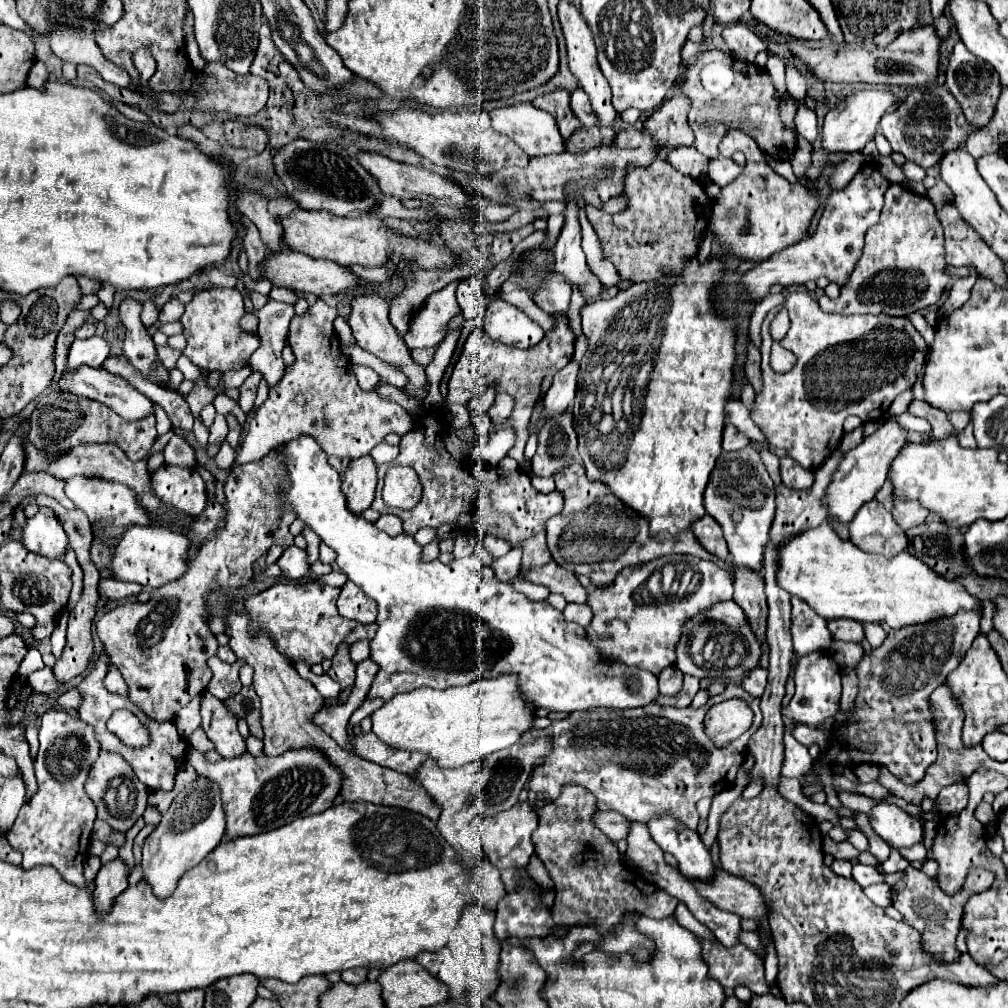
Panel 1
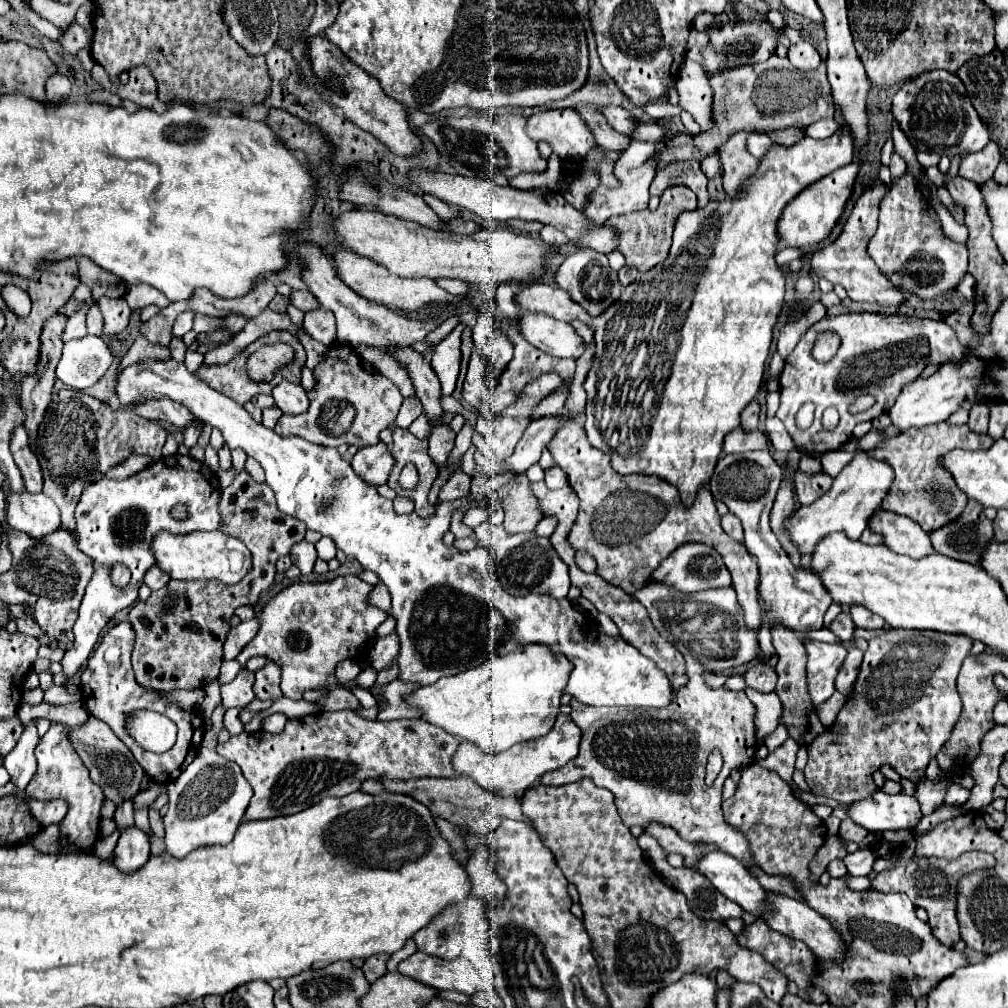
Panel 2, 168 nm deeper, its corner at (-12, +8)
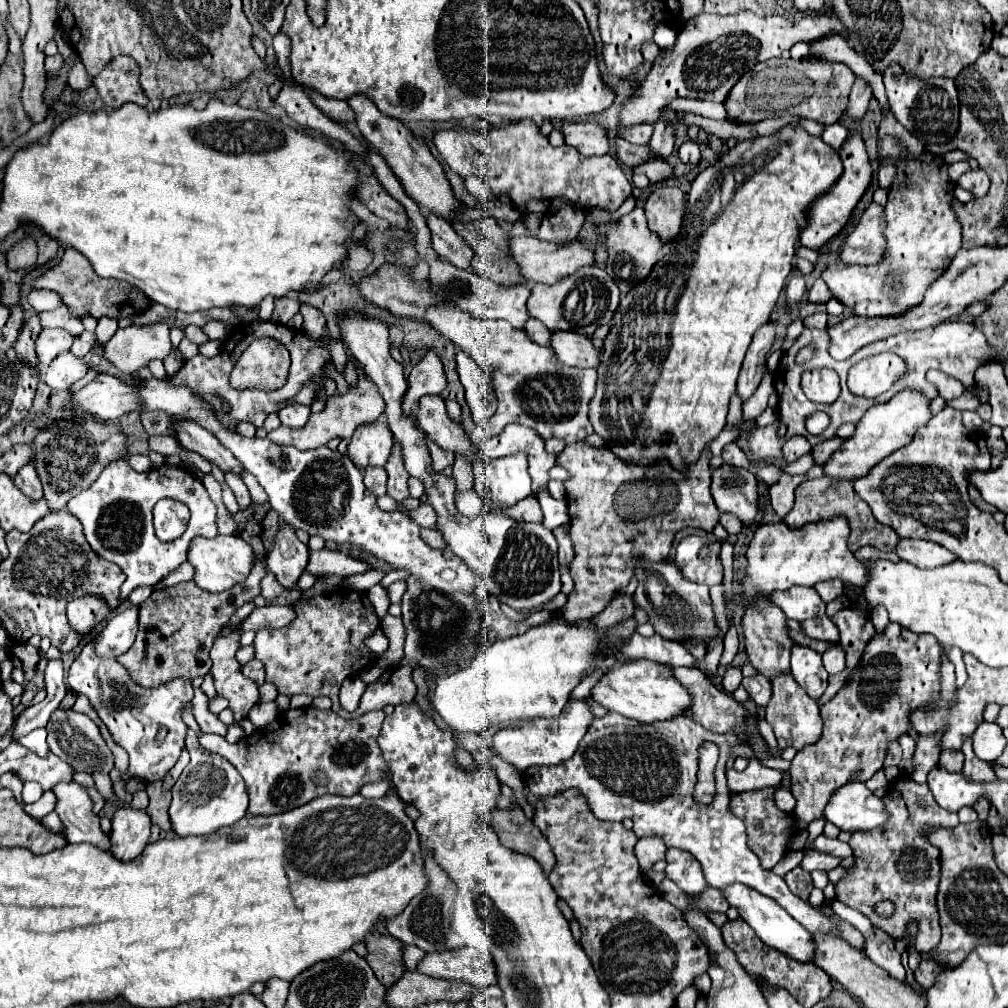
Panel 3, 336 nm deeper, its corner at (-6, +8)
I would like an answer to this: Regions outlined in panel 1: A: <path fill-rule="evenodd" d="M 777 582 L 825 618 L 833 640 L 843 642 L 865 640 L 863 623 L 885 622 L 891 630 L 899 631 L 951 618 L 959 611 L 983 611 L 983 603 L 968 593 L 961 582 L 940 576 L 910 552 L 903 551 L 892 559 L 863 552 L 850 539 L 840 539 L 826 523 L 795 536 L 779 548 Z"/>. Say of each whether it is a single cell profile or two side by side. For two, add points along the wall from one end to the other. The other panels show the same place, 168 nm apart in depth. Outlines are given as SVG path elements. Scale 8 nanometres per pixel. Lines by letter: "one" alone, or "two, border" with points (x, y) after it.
A: two, border (827, 621), (834, 618), (849, 618), (862, 623)

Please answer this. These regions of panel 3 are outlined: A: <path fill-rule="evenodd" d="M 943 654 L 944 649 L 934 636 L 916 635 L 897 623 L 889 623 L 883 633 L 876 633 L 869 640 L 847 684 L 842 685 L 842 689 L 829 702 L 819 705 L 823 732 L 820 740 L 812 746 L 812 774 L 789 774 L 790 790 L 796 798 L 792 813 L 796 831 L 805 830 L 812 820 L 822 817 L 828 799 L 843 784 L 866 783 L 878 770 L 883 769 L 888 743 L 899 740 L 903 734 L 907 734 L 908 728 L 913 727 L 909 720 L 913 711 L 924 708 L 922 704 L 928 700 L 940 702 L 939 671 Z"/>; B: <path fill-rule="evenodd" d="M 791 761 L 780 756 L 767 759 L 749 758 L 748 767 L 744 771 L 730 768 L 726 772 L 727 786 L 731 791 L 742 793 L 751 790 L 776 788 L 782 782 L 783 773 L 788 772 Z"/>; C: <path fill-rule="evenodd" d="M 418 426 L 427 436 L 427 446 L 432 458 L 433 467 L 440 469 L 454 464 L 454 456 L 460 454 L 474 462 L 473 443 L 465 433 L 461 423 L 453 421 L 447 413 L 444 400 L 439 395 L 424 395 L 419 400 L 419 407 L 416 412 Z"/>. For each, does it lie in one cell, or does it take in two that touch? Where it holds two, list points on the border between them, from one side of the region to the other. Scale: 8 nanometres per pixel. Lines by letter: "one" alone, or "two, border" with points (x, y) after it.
A: one
B: two, border (757, 759), (764, 765), (778, 769), (781, 772)
C: two, border (427, 440), (434, 441), (454, 455)

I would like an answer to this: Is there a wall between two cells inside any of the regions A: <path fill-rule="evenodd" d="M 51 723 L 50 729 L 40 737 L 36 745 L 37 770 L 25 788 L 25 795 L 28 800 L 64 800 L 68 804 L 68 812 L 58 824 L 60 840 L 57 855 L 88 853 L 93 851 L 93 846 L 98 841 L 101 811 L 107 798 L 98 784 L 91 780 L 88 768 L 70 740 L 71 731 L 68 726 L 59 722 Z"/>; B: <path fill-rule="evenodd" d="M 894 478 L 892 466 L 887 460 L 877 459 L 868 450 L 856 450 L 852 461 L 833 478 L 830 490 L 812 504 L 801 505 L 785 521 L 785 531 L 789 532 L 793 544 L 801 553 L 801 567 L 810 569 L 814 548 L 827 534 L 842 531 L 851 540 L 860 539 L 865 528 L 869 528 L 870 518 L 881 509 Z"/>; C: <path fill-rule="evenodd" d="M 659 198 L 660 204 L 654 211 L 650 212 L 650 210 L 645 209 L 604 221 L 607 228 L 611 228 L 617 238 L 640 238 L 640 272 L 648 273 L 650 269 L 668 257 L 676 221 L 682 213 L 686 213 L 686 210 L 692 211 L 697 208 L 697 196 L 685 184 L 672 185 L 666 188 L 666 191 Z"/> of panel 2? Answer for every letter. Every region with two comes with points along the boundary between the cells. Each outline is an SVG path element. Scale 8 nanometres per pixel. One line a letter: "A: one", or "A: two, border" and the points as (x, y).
A: one
B: one
C: one

